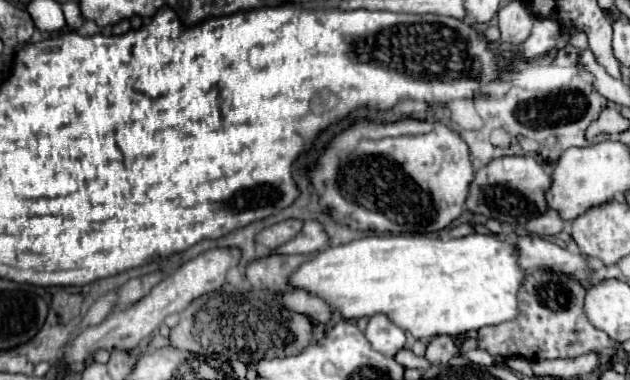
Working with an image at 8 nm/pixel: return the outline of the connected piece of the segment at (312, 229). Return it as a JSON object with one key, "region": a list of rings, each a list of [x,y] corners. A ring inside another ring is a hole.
{"region":[[[305,222],[301,228],[301,234],[297,238],[291,238],[285,246],[279,246],[277,250],[271,250],[271,254],[313,254],[317,250],[323,250],[327,242],[327,234],[323,232],[323,226],[319,222]]]}

